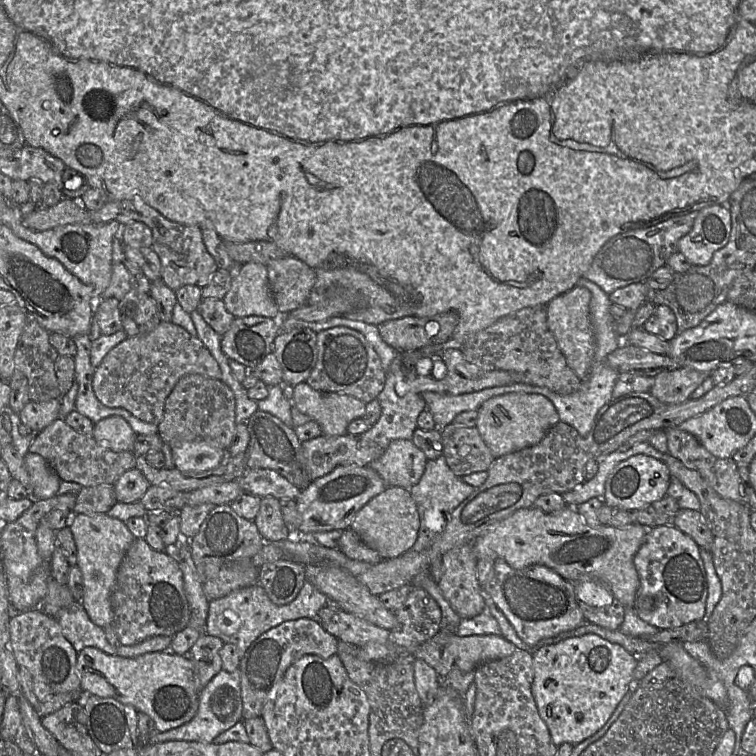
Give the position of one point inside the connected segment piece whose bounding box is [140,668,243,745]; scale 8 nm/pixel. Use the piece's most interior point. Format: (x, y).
(220, 707)

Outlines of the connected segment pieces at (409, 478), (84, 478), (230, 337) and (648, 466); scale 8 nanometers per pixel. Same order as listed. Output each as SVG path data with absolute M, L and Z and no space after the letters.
M411 440L391 441L379 458L369 464L387 486L409 489L422 477L427 458Z
M61 418L38 433L28 452L42 456L61 480L79 483L83 487L113 484L124 472L136 465L136 456L132 452L114 452L104 448L93 436L75 431Z
M235 317L229 330L221 335L221 349L229 360L254 369L272 352L272 344L278 334L278 319Z
M635 455L620 462L605 483L603 503L625 511L635 511L652 505L667 495L671 474L665 462L647 455Z

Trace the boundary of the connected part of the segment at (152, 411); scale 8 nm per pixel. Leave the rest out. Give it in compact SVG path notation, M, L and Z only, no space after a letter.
M161 321L146 335L127 337L113 347L93 373L92 387L97 399L107 407L121 407L140 420L158 425L164 415L165 402L178 380L187 374L200 374L221 380L218 362L197 336L192 336L181 326Z

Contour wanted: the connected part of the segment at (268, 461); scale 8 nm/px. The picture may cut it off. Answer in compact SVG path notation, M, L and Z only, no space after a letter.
M259 409L247 420L246 425L250 435L247 449L249 468L274 470L299 489L307 488L312 480L307 473L301 441L294 428L285 425L276 416Z

